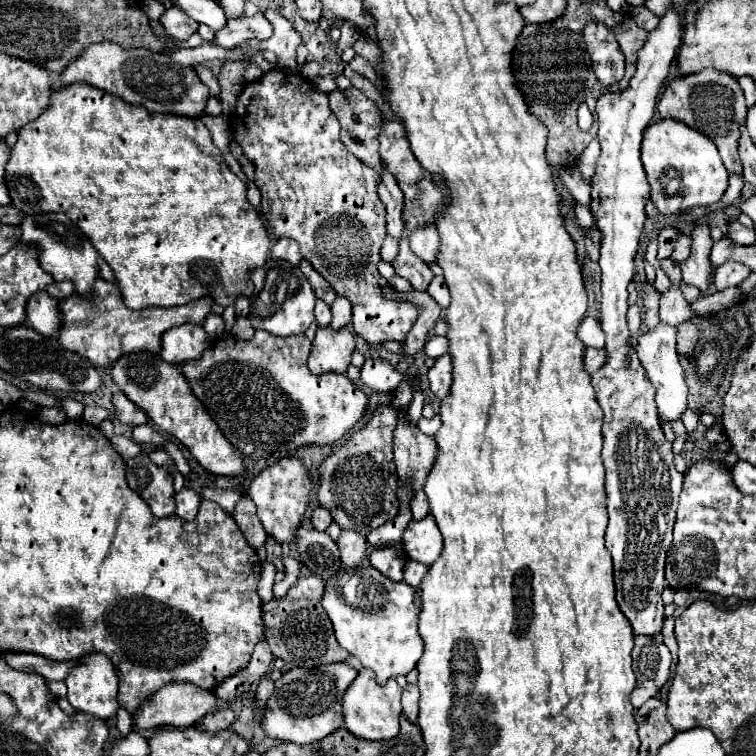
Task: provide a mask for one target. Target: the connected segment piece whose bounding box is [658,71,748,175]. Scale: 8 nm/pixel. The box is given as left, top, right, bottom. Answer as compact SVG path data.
M698 71L692 75L672 79L658 101L658 113L664 119L682 121L716 143L724 167L728 169L730 175L742 175L742 163L738 157L738 139L740 139L740 127L744 125L746 119L746 111L748 109L744 101L744 91L738 85L738 79L722 71Z

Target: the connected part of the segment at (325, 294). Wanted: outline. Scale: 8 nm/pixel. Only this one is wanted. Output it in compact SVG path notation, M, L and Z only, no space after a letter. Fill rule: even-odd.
M302 261L302 263L300 263L300 271L302 271L304 277L312 283L312 287L314 287L314 291L316 291L316 297L322 299L324 303L332 305L334 299L336 299L336 293L332 291L330 283L328 283L320 273L316 273L314 267L312 267L308 261Z

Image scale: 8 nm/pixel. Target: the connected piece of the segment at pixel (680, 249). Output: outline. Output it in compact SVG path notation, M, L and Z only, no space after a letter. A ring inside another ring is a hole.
M678 235L678 243L676 243L676 249L674 249L674 253L670 255L674 261L684 261L688 255L690 255L690 243L692 243L692 239L690 239L690 235Z

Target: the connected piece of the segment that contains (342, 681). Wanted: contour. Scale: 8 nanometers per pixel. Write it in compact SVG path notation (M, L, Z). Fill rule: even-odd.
M326 663L314 669L294 667L286 671L276 683L274 693L268 703L262 727L268 737L278 741L292 741L298 745L308 745L318 739L324 739L332 731L344 727L342 715L342 697L356 679L358 671L348 663Z

